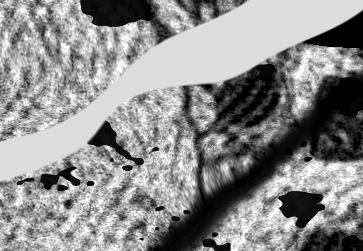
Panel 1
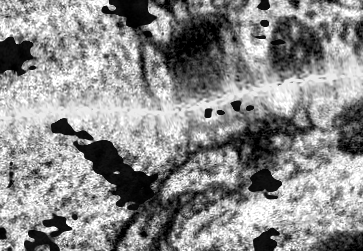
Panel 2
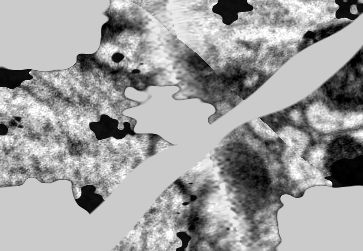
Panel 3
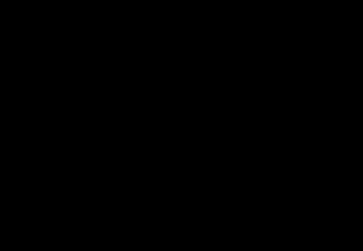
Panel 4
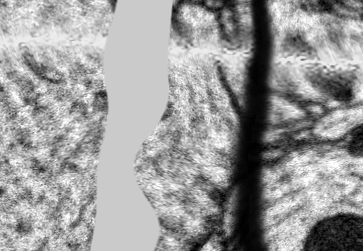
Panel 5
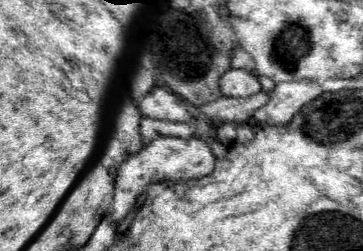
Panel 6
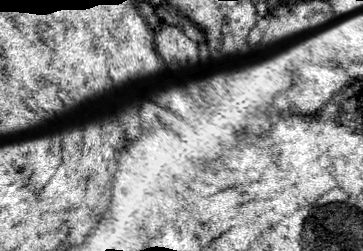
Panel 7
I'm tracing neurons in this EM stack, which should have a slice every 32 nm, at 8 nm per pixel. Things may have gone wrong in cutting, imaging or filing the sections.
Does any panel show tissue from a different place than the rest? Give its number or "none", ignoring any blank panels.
none

